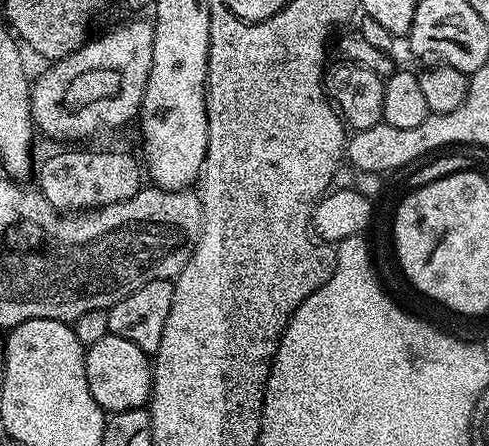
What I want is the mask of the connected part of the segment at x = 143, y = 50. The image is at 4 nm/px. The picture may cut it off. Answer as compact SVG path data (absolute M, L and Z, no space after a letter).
M147 19L133 20L98 40L86 39L79 50L67 54L62 60L52 61L32 81L29 89L31 118L36 131L51 139L62 136L65 140L85 140L100 128L121 128L128 120L138 119L143 94L147 90L147 78L151 70L153 26Z

